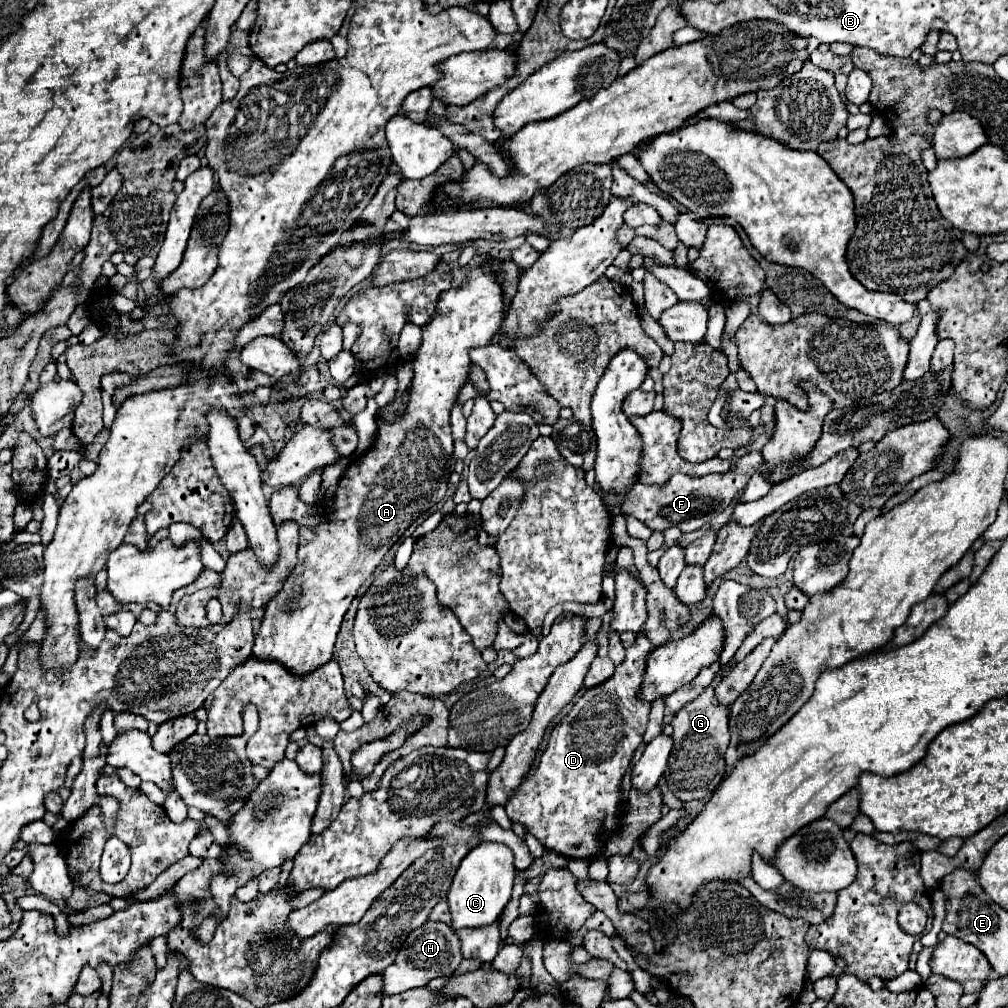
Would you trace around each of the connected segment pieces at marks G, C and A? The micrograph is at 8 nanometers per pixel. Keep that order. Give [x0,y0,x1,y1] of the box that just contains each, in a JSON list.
[[665,687,729,801],[447,843,515,931],[253,267,503,675]]

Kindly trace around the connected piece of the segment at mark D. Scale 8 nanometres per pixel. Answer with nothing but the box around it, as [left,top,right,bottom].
[505,633,651,861]

